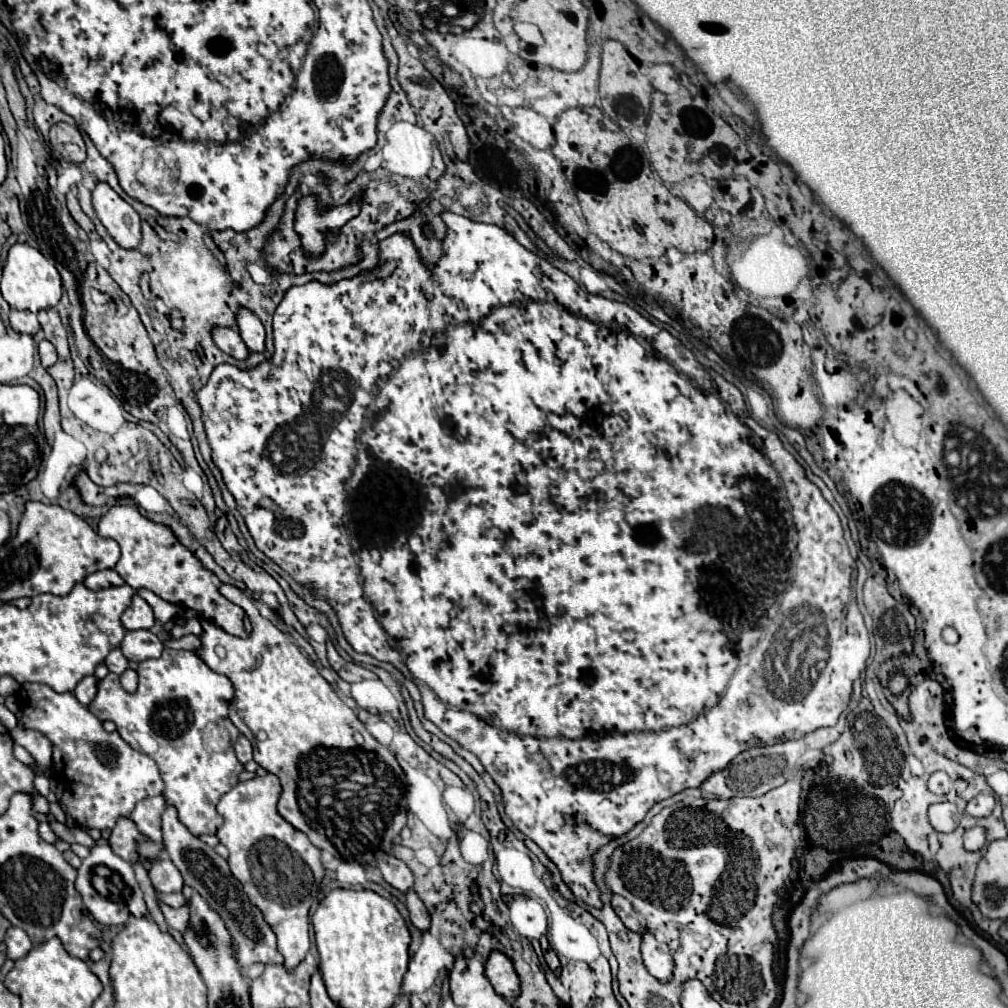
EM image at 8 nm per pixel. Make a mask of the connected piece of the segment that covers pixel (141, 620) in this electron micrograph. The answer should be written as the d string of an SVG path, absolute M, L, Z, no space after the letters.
M132 596L132 604L122 614L122 626L126 630L140 630L140 628L152 628L156 622L152 608L138 596Z

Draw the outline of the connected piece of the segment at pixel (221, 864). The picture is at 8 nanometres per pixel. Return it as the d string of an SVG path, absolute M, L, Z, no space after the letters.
M166 806L164 814L162 814L162 834L164 834L164 848L170 856L170 860L174 862L174 866L180 870L184 882L190 888L194 888L196 892L200 892L206 898L206 902L212 906L212 910L216 910L220 914L220 918L224 918L224 924L228 926L232 938L238 944L236 960L240 962L240 966L248 968L256 962L280 964L282 954L276 948L276 936L274 936L272 928L264 922L262 912L254 904L250 904L240 882L232 876L228 862L222 856L218 856L212 846L208 846L206 842L196 838L180 822L174 806Z

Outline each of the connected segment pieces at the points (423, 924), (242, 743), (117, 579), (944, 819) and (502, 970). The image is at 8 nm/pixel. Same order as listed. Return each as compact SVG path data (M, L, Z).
M408 890L408 892L406 892L406 908L408 908L408 912L410 912L412 924L414 924L418 930L426 932L426 930L430 928L430 914L428 914L424 902L420 902L420 898L418 898L418 894L416 894L414 890Z
M240 734L240 738L234 744L234 750L236 750L236 756L238 756L238 760L242 764L246 764L246 762L252 760L252 744L246 740L246 736Z
M114 569L100 570L96 574L90 574L86 578L86 586L90 590L100 590L101 588L108 588L110 586L121 586L124 580Z
M938 802L930 806L928 820L938 832L952 832L960 822L960 812L952 802Z
M498 950L490 954L490 958L486 960L486 978L506 1000L516 1000L520 996L520 978L516 978L512 960L506 954Z

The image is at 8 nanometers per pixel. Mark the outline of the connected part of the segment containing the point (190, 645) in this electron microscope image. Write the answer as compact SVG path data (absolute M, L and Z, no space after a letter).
M186 634L179 640L166 640L163 644L170 646L170 648L182 648L182 650L196 650L196 648L200 650L200 646L202 646L200 638L194 634Z

